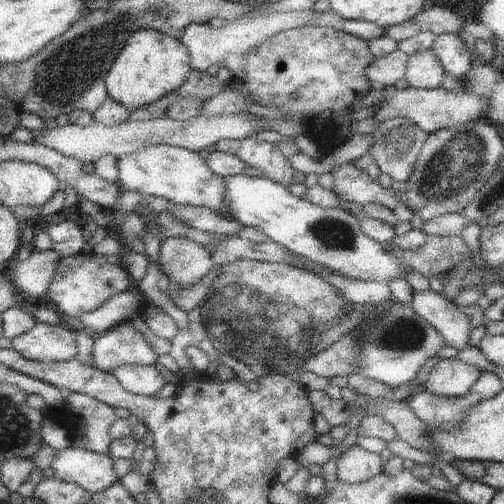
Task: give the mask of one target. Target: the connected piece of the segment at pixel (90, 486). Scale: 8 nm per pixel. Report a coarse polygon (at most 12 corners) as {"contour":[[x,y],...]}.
{"contour":[[72,446],[48,474],[92,495],[119,480],[110,455]]}

